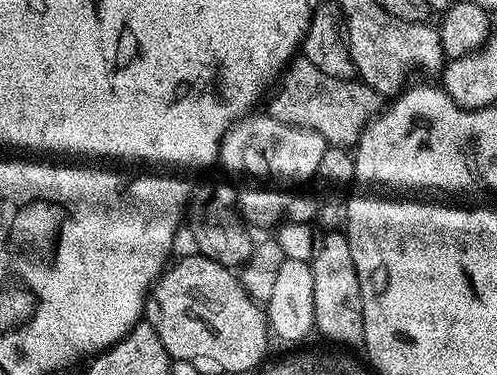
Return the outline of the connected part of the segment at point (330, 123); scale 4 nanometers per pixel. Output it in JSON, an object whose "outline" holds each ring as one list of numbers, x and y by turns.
{"outline":[[304,57,294,58,281,72,276,91,277,95,268,96,267,114,292,127,302,127,319,133,330,147,352,148,359,141,365,126,383,110,383,97,375,93,375,89,356,78,327,77,327,73,319,69,319,65]]}

